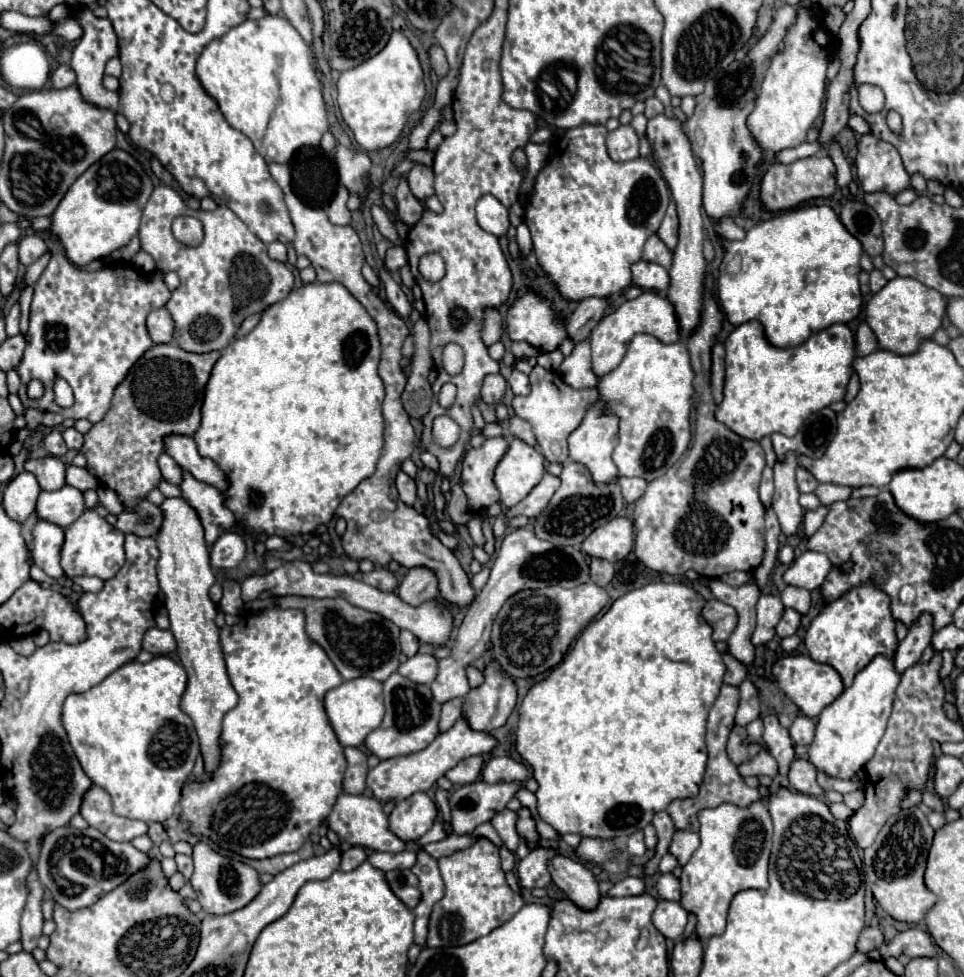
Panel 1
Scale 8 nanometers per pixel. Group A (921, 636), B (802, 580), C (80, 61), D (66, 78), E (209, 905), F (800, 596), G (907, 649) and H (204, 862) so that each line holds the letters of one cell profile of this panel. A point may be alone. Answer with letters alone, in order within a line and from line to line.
A G
B
C
D
E H
F

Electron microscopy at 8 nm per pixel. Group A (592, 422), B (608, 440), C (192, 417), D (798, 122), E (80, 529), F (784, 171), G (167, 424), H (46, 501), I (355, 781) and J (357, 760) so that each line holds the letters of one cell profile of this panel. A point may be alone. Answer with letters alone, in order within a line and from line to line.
A B
C G
D
E
F
H
I J

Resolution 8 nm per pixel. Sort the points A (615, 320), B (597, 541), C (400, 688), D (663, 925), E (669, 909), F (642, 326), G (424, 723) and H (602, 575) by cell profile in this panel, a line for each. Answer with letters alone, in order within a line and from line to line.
A F
B
C G
D E
H

